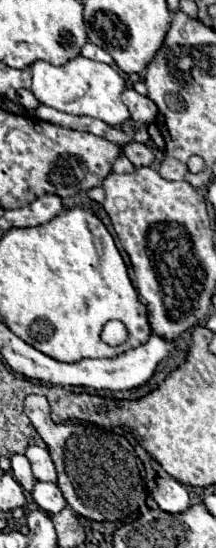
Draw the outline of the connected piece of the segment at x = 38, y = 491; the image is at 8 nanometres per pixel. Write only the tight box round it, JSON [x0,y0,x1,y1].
[32,482,66,514]

